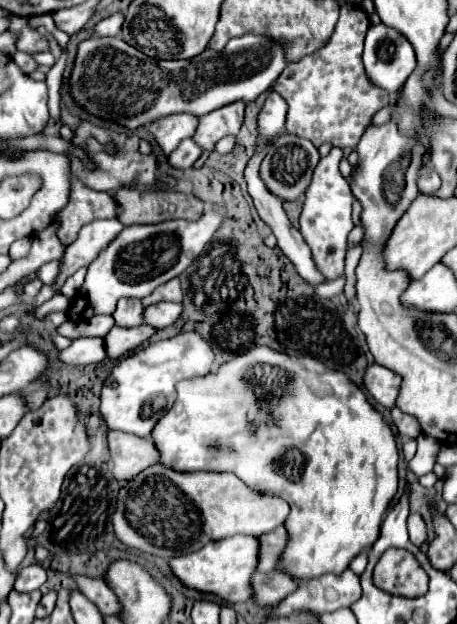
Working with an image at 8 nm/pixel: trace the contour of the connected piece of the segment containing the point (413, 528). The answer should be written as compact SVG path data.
M420 515L408 517L408 533L410 533L410 541L414 545L422 545L426 541L426 525Z

